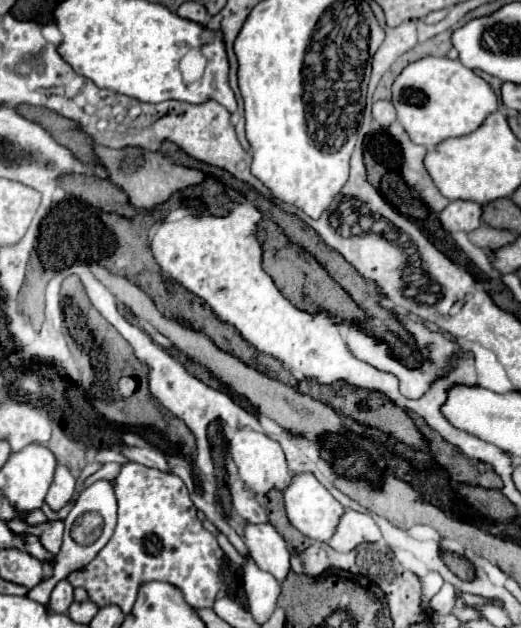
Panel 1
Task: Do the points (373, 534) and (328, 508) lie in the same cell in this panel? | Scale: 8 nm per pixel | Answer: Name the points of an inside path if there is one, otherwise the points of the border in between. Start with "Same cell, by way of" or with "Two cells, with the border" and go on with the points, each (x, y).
Two cells, with the border (328, 543), (328, 541), (331, 539), (332, 533), (335, 533), (336, 525), (339, 523), (339, 518), (343, 515), (344, 509)

